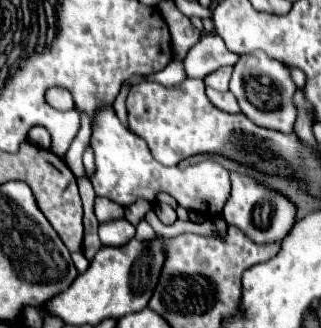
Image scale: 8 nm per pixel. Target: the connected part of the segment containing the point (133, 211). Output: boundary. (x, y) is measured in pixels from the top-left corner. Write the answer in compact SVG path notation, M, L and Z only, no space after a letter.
M137 199L133 205L125 207L125 217L127 217L133 225L137 225L139 219L145 217L145 213L151 211L151 209L153 209L153 203L151 203L151 201L147 201L147 199Z

